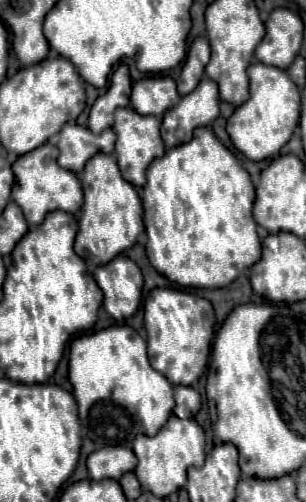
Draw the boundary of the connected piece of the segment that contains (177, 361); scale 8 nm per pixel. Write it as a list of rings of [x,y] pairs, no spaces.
[[[170,287],[152,289],[144,301],[144,329],[150,365],[174,385],[196,383],[208,365],[214,323],[216,317],[208,299]]]

